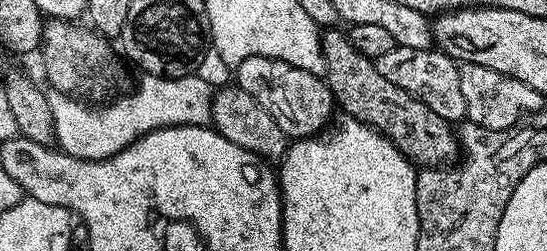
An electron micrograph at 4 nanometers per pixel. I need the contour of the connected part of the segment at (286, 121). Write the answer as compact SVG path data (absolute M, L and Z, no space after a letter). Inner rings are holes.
M258 55L247 57L247 61L240 63L235 75L236 86L241 87L243 93L251 93L251 97L255 97L255 101L259 101L259 105L263 105L271 117L275 117L275 125L279 125L287 137L294 140L313 137L330 126L329 118L335 112L335 104L333 94L322 76L295 69L287 65L287 61Z

